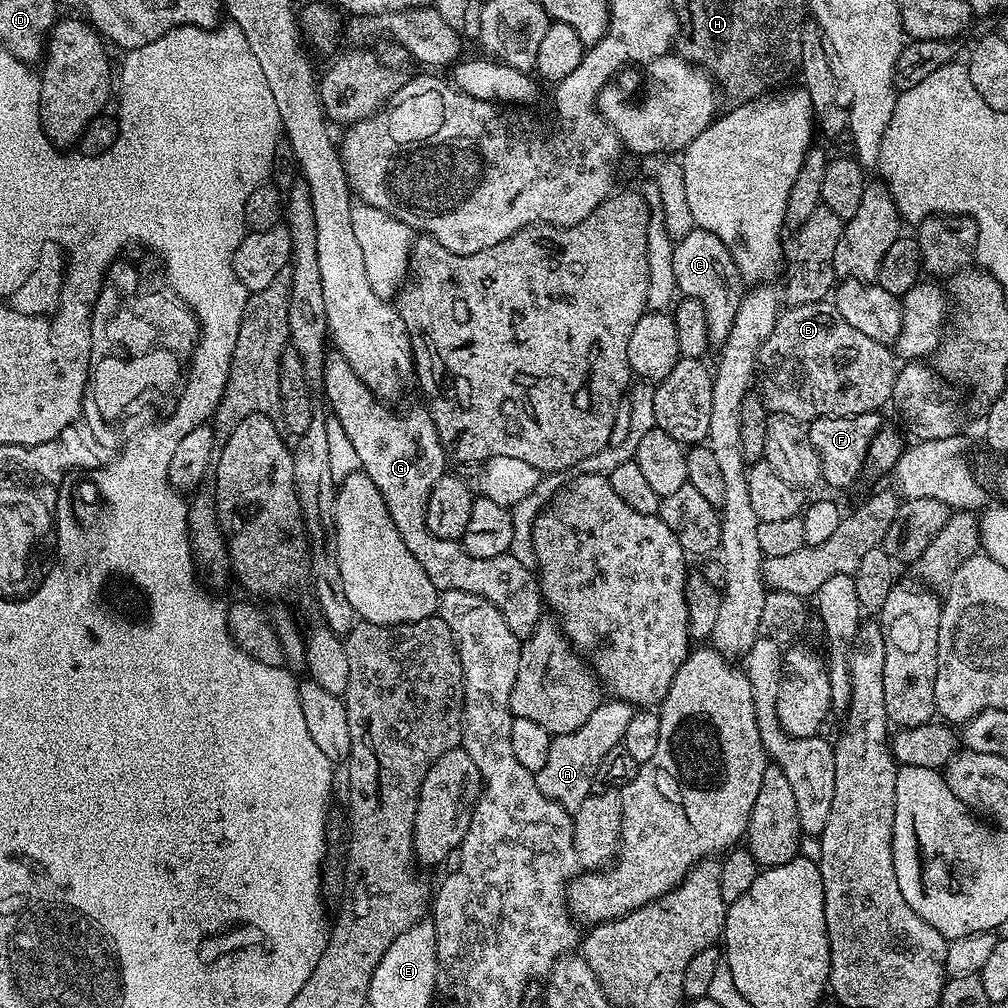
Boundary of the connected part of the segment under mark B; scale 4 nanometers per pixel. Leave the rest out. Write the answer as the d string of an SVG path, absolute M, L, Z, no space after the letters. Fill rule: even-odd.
M819 300L806 306L788 306L781 311L780 316L776 319L774 330L770 330L770 338L766 338L766 342L762 342L760 347L758 395L764 401L769 413L778 416L789 416L801 422L811 422L818 418L830 418L831 416L857 416L858 414L883 409L883 404L887 405L891 401L897 371L898 360L889 345L879 344L873 338L868 338L865 334L862 334L861 331L854 330L850 323L843 320L834 303Z

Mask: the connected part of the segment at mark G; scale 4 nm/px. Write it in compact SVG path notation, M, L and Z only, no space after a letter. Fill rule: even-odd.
M339 354L327 357L322 381L323 388L325 394L328 395L329 402L332 403L330 412L332 416L336 415L333 416L335 423L340 424L346 438L350 438L360 468L370 478L370 482L374 482L374 486L378 486L378 490L386 502L386 510L390 510L390 518L394 518L394 530L398 530L398 534L402 534L402 542L406 542L406 550L410 550L410 554L414 554L414 558L418 558L422 570L426 570L426 578L430 578L430 582L434 582L437 593L462 590L470 594L478 594L482 598L486 598L486 602L498 606L502 618L506 618L506 626L510 626L510 630L515 636L531 637L535 633L536 627L540 625L542 619L540 611L545 611L546 608L540 595L540 582L535 571L522 566L517 558L509 554L498 558L474 558L470 554L466 554L463 543L438 538L424 525L424 511L428 505L430 490L434 490L434 482L438 482L438 478L446 475L444 443L438 438L438 430L432 421L431 411L427 407L421 406L421 408L412 408L409 412L395 412L392 409L395 407L389 406L380 397L375 396L366 386L366 382L362 382L362 378L358 378L358 374L354 374L350 362L344 360Z

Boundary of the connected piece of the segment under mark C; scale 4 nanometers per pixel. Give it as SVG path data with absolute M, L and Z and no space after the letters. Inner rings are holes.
M693 227L692 231L673 243L672 257L679 295L702 302L706 310L708 339L713 345L723 345L730 334L730 328L734 326L734 316L738 314L740 300L746 291L738 266L734 258L730 258L730 250L724 245L722 238L718 238L718 234Z

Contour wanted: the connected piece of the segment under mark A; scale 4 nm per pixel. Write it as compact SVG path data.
M615 698L609 701L609 704L608 701L600 703L594 710L594 714L590 714L588 721L578 726L578 730L570 734L553 736L550 755L546 757L542 770L534 773L538 790L542 790L546 798L562 805L567 812L576 813L582 806L582 802L586 802L586 798L592 795L594 791L592 783L596 780L596 772L598 776L603 769L606 754L610 754L610 750L621 747L626 726L630 726L633 705Z

